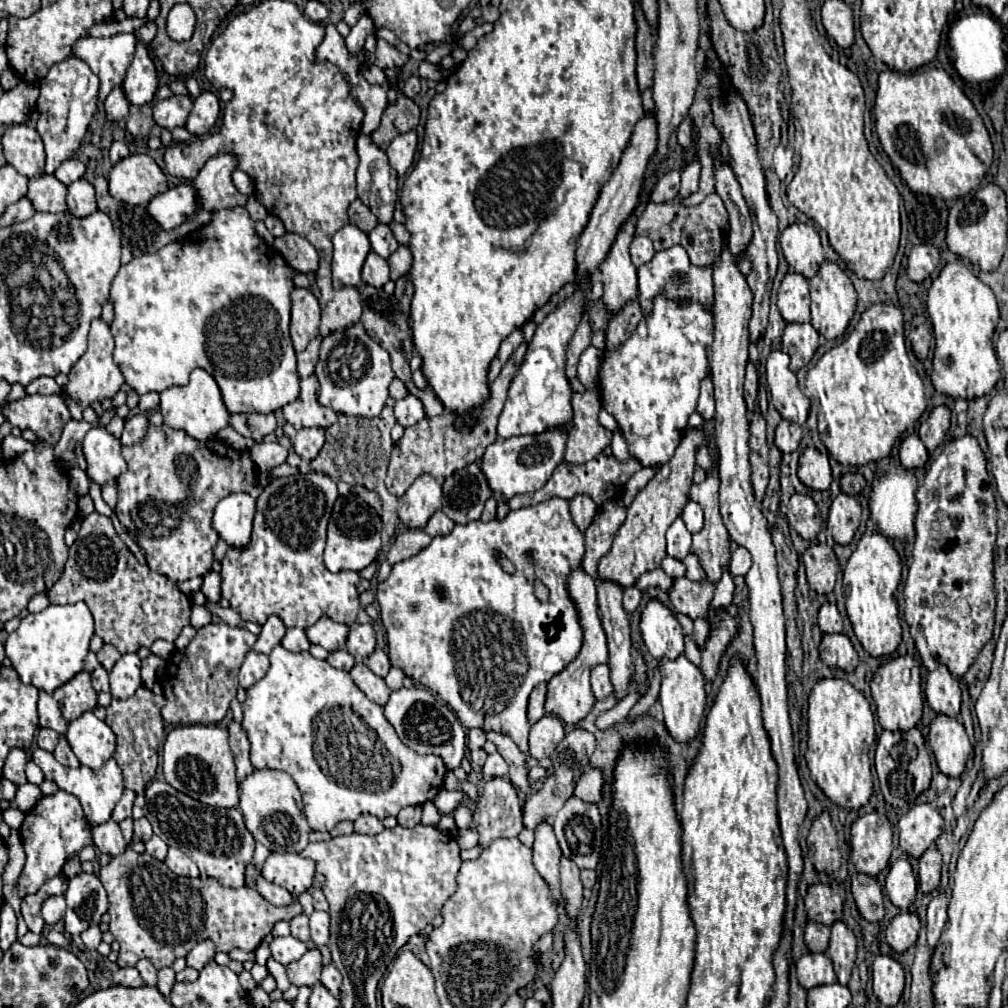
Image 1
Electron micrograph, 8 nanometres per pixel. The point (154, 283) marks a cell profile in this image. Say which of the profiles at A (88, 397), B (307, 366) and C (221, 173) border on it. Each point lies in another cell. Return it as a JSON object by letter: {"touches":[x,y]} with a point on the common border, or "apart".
{"A":{"touches":[112,355]},"B":{"touches":[295,366]},"C":{"touches":[228,208]}}

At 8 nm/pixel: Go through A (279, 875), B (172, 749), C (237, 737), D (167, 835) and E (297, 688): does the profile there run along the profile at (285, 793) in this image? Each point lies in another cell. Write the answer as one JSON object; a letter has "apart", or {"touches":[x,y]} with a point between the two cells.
{"A":{"touches":[285,852]},"B":{"touches":[237,794]},"C":{"touches":[246,775]},"D":{"touches":[245,825]},"E":{"touches":[298,789]}}

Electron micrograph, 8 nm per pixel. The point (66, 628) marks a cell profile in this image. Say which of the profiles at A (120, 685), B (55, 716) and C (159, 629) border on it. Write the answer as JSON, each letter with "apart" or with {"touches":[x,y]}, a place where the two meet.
{"A":"apart","B":{"touches":[45,691]},"C":{"touches":[86,605]}}

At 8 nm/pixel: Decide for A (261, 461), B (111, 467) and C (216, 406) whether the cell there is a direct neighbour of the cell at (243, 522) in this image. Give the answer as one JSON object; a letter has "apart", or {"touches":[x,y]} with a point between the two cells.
{"A":"apart","B":"apart","C":"apart"}

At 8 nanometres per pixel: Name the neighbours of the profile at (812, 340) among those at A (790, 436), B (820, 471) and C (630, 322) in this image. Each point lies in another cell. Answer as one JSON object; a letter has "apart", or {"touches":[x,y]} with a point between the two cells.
{"A":"apart","B":"apart","C":"apart"}

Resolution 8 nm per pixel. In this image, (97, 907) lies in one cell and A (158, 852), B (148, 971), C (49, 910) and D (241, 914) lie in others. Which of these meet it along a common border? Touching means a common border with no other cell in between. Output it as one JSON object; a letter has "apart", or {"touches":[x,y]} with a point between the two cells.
{"A":"apart","B":"apart","C":{"touches":[65,907]},"D":{"touches":[105,890]}}

